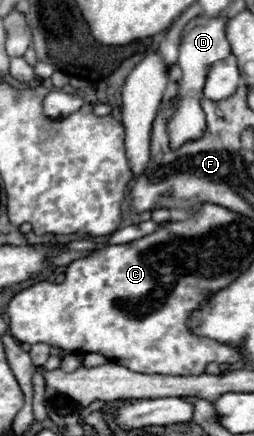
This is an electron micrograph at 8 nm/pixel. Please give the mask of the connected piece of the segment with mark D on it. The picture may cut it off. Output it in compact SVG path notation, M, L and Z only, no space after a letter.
M196 16L190 20L182 32L182 42L180 42L180 58L178 66L182 68L182 80L178 82L178 110L172 116L168 124L168 134L170 134L170 144L172 148L178 148L186 140L196 140L204 134L206 128L206 118L200 108L200 92L206 82L206 74L210 64L224 60L230 54L230 44L226 40L226 16Z

